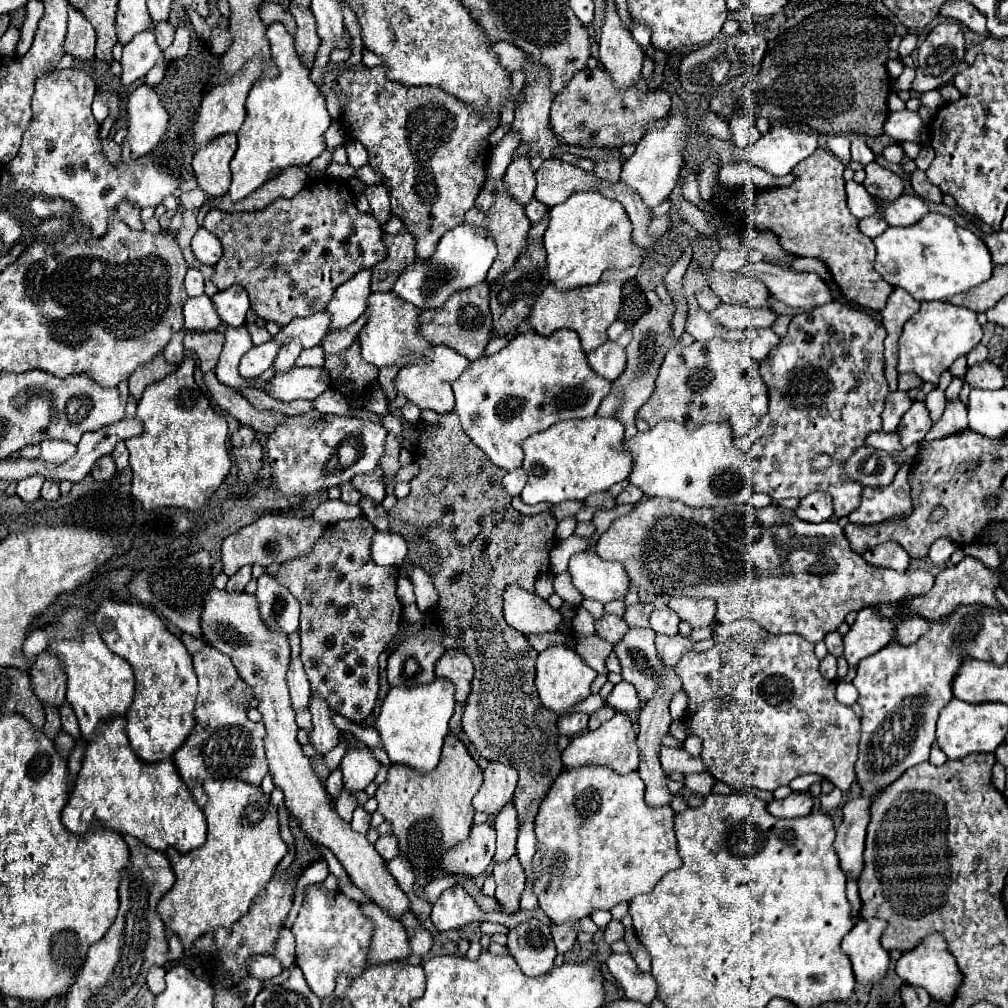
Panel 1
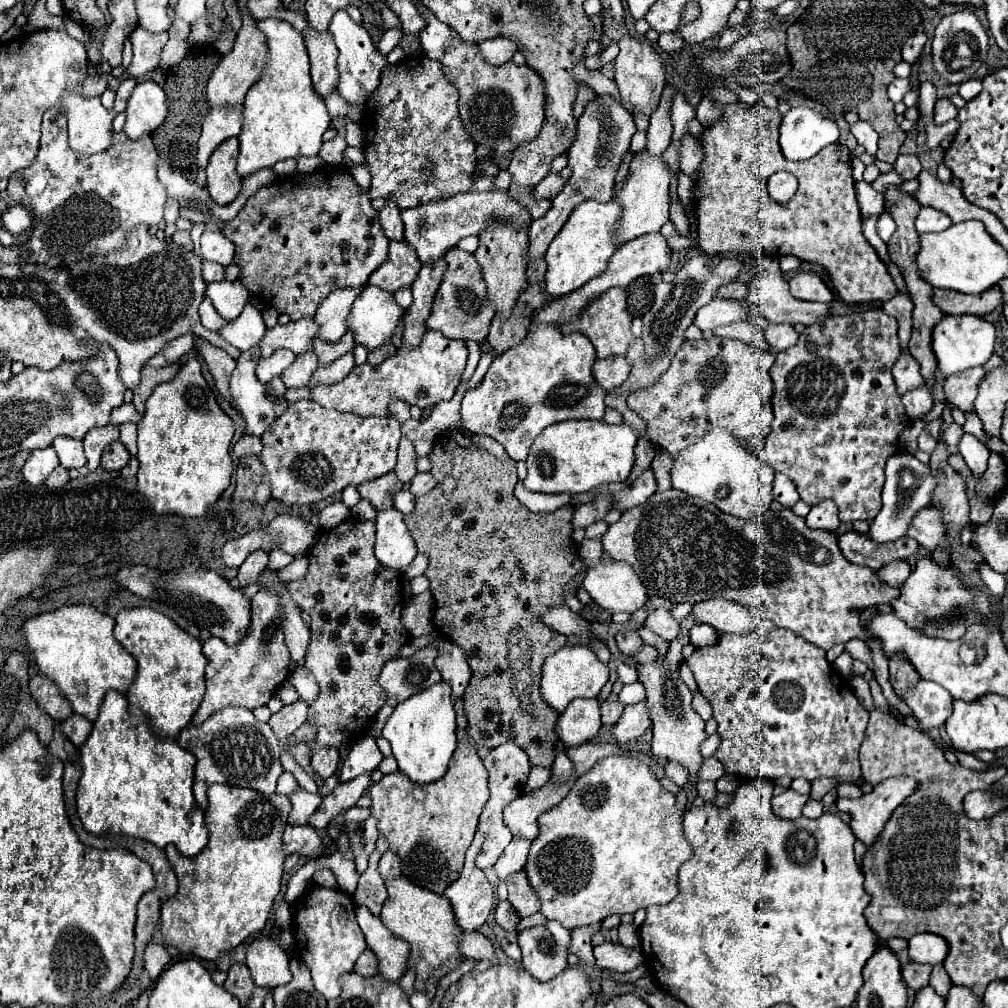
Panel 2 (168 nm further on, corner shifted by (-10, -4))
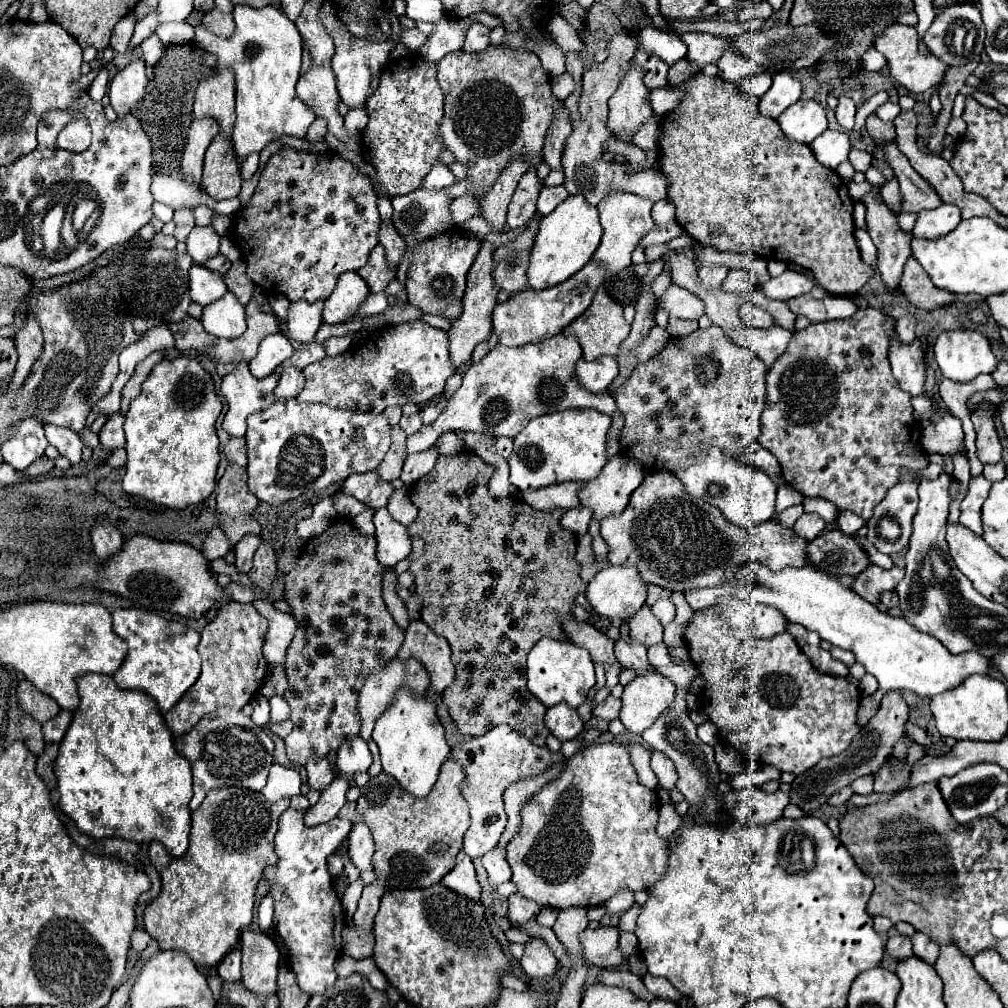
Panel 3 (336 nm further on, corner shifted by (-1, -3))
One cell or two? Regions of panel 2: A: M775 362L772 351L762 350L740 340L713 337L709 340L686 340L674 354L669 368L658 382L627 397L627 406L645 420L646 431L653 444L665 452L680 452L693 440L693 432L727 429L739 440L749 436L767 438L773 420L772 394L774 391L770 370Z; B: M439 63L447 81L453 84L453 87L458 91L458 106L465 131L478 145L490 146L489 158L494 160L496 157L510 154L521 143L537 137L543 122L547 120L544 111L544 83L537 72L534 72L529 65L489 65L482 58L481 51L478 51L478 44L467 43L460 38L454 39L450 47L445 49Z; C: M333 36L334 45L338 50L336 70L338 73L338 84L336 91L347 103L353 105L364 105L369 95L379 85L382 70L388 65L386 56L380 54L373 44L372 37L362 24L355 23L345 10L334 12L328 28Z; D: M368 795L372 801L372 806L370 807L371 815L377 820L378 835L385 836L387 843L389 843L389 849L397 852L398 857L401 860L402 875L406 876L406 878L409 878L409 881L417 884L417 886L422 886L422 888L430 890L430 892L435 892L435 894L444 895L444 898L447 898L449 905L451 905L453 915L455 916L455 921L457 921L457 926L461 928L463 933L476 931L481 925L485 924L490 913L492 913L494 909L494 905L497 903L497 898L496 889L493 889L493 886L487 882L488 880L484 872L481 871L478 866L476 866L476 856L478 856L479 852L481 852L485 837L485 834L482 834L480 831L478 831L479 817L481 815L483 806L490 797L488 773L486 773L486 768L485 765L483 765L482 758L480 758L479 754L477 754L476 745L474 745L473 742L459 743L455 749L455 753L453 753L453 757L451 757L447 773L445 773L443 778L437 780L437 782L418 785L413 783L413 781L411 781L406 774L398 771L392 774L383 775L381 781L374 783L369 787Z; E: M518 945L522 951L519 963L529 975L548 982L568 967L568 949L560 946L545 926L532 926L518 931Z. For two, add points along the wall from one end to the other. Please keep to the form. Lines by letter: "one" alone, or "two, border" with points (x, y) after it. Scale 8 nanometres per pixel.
A: one
B: one
C: one
D: two, border (477, 830), (464, 855), (460, 874), (443, 892), (444, 894)
E: one

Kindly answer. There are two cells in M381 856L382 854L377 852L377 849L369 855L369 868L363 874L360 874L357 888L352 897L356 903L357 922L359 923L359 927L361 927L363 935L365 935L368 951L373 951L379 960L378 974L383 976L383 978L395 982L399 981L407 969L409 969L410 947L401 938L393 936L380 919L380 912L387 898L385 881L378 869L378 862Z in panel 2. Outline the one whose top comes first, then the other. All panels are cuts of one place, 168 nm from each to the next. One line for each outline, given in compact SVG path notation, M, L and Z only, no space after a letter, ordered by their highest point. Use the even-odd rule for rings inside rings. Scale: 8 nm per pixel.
M377 849L369 855L369 868L360 874L355 893L352 895L356 905L367 906L371 914L380 916L387 898L384 878L379 873L378 862L382 854Z
M356 905L356 917L365 935L368 951L373 951L379 960L378 974L390 981L399 981L409 969L409 944L393 936L380 916L371 914L367 906Z

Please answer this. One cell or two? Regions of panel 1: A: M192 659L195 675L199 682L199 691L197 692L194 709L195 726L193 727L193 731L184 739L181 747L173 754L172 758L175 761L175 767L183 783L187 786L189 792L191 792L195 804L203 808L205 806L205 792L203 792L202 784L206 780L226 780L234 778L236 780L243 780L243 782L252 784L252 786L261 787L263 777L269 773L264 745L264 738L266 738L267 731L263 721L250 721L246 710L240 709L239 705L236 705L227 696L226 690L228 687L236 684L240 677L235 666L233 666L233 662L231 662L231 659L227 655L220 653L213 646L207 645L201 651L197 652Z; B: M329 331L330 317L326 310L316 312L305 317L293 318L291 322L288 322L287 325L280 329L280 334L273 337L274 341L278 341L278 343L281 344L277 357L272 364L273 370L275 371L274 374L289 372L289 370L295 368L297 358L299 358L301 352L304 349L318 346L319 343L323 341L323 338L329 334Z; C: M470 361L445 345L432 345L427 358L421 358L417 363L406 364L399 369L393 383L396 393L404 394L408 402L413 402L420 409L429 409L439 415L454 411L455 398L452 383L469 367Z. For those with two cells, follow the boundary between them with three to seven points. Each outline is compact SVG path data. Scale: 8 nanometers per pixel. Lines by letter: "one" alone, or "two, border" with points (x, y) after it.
A: one
B: two, border (281, 344), (296, 337), (304, 348)
C: one

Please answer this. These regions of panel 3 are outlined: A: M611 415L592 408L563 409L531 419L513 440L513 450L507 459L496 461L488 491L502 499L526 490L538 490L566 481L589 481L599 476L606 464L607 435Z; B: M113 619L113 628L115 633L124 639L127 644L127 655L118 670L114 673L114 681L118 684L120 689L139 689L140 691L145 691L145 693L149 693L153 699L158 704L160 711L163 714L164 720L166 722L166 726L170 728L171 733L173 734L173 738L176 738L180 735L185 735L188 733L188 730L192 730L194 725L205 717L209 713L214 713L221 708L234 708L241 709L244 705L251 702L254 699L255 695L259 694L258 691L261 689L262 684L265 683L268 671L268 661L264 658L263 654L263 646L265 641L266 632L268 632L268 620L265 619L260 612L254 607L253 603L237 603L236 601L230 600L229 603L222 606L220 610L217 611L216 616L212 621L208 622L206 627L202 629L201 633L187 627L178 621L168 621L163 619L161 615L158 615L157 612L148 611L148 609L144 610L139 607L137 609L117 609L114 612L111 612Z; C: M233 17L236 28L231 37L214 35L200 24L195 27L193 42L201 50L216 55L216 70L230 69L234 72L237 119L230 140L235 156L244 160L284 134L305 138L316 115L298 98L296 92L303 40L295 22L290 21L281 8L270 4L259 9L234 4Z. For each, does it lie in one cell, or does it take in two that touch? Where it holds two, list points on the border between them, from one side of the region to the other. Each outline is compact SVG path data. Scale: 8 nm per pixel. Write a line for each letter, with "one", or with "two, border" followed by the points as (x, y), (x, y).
A: two, border (507, 459), (508, 480), (516, 491)
B: two, border (201, 633), (197, 643), (200, 658), (200, 672), (197, 679), (174, 704), (162, 713)
C: one

